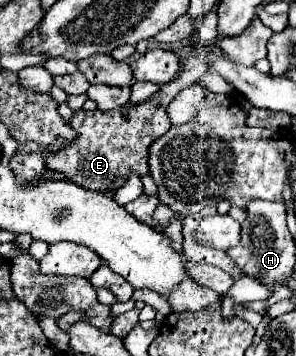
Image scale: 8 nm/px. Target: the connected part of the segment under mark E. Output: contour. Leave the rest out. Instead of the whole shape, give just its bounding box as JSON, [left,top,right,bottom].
[44,45,208,193]

